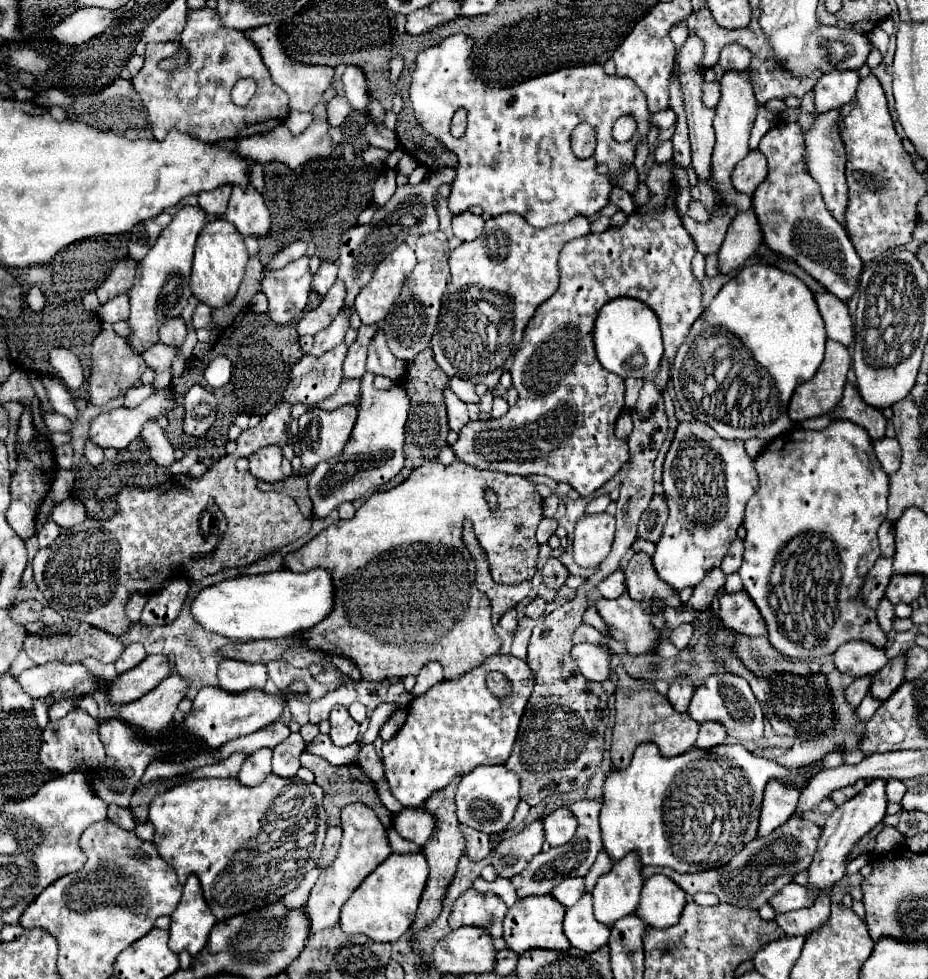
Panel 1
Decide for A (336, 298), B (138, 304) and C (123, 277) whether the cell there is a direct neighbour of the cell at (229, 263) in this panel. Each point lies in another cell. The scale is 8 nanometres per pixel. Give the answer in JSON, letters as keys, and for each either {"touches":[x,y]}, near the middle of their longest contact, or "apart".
{"A":"apart","B":{"touches":[193,259]},"C":"apart"}

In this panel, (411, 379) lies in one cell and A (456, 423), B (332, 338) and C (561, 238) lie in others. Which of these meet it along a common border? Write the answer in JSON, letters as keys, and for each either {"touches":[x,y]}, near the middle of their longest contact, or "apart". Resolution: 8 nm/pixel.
{"A":{"touches":[445,408]},"B":"apart","C":{"touches":[437,363]}}

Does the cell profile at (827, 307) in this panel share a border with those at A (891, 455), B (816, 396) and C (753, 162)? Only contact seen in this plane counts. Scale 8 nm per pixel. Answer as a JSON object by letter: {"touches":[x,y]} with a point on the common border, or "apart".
{"A":"apart","B":{"touches":[837,341]},"C":"apart"}

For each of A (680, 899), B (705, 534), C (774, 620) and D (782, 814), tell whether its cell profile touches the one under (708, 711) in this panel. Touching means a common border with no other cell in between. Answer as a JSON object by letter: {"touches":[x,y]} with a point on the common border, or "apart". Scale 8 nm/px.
{"A":"apart","B":"apart","C":"apart","D":"apart"}

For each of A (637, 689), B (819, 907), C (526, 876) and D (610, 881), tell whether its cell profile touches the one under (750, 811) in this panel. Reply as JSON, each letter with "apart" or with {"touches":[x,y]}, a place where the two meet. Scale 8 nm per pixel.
{"A":{"touches":[658,747]},"B":"apart","C":{"touches":[599,823]},"D":{"touches":[633,851]}}

